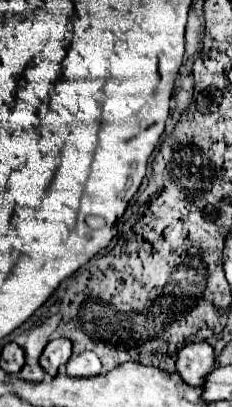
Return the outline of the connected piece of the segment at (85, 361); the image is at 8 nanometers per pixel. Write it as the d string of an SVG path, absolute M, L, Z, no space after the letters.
M81 353L73 355L67 363L67 375L69 377L95 377L101 373L101 361L95 353Z

